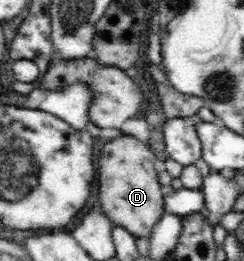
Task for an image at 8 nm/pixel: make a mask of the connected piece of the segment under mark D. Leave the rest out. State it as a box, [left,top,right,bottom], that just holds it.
[97,136,167,242]

